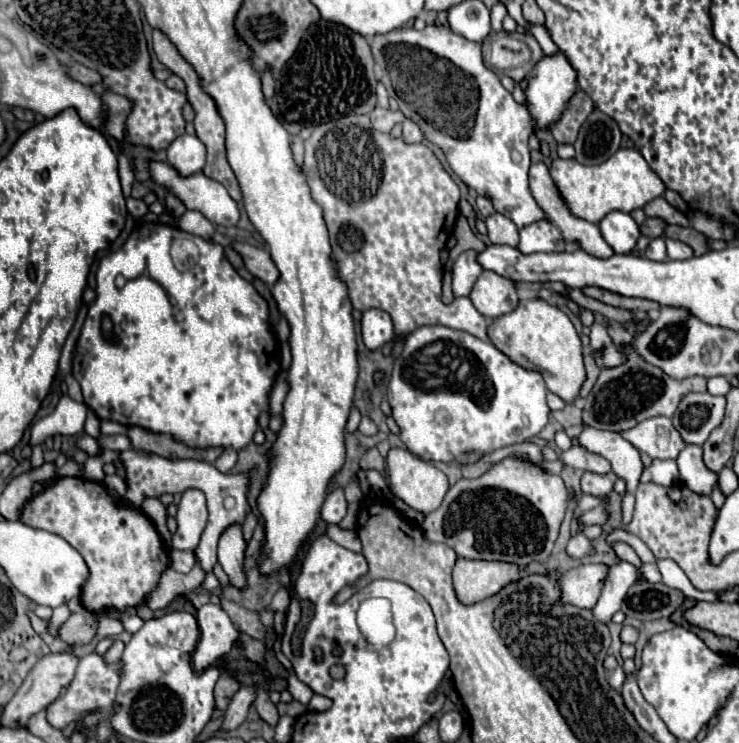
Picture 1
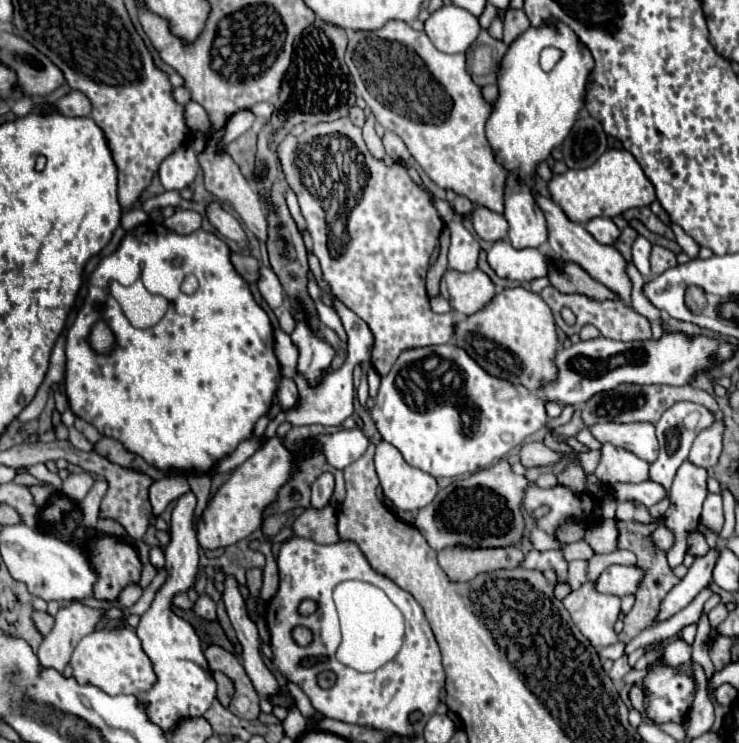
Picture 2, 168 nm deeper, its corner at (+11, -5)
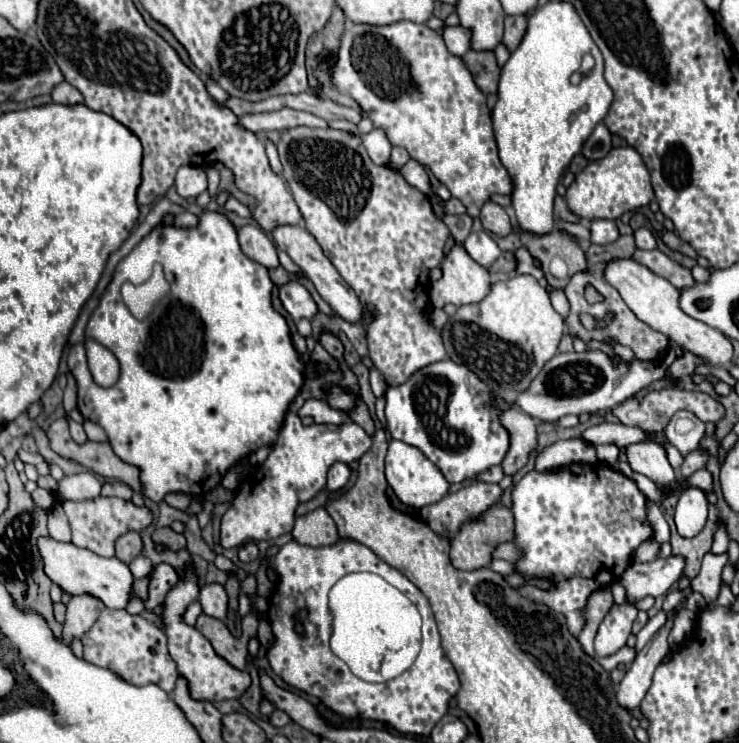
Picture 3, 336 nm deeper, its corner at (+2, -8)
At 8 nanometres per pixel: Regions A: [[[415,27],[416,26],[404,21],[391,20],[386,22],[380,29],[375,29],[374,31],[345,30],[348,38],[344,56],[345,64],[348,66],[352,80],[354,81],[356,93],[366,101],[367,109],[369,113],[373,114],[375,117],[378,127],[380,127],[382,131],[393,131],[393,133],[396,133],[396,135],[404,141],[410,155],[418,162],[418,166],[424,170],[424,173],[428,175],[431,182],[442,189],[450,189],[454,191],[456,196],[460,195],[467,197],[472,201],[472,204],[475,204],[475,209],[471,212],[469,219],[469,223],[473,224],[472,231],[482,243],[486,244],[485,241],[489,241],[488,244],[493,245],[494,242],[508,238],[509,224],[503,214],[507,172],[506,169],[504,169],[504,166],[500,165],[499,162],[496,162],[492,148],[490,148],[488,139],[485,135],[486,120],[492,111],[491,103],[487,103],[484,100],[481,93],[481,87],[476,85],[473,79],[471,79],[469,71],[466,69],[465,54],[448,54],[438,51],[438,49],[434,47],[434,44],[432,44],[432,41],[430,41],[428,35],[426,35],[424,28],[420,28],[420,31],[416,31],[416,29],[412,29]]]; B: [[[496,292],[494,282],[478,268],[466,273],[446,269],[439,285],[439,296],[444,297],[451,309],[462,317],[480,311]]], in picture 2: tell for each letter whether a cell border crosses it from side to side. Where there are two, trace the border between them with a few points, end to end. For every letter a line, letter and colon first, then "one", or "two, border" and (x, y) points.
A: two, border (475, 206), (481, 205), (502, 213)
B: one

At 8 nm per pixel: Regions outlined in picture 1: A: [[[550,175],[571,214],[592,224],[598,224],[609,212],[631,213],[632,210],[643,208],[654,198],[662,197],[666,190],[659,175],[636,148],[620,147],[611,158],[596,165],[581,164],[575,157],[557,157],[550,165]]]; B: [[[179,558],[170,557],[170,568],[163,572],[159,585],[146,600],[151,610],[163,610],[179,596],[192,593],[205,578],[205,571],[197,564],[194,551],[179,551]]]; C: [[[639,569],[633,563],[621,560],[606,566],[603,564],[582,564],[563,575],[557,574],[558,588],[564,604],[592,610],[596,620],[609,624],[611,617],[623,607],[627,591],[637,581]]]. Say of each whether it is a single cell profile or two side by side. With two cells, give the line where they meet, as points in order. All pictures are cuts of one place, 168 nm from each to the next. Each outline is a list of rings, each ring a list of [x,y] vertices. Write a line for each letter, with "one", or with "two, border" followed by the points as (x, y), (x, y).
A: one
B: two, border (196, 563), (188, 572), (178, 571), (172, 566), (170, 567)
C: two, border (608, 567), (602, 580), (601, 591), (592, 609)

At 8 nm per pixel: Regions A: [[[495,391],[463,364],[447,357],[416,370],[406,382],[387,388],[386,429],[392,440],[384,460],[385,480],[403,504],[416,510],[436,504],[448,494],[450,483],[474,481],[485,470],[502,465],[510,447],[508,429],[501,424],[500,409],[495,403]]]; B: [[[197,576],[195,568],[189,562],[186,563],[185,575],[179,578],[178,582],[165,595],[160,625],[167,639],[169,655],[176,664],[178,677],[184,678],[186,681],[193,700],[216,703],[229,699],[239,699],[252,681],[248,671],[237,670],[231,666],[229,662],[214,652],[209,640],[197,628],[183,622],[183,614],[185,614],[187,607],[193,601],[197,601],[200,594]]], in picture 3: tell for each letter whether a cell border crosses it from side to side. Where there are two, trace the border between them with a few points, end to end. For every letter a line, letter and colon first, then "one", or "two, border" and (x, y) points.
A: two, border (392, 439), (400, 439), (416, 447), (449, 483)
B: one

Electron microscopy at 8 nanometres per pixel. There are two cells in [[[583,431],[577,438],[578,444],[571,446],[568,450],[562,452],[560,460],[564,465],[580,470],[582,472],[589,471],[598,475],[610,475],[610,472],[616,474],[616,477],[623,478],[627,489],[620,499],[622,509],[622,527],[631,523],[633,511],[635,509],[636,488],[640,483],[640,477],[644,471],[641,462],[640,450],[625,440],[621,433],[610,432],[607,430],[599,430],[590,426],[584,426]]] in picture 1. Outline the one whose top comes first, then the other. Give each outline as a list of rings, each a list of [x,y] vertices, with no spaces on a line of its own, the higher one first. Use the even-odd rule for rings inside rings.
[[[584,426],[577,442],[592,454],[600,454],[611,464],[611,469],[616,477],[623,478],[627,489],[620,499],[622,509],[622,527],[631,523],[635,509],[636,488],[644,471],[641,462],[640,450],[625,440],[621,433],[599,430]]]
[[[578,444],[563,451],[560,460],[564,465],[582,472],[589,471],[589,473],[598,475],[610,475],[612,471],[611,464],[603,456],[600,456],[600,454],[592,454]]]

